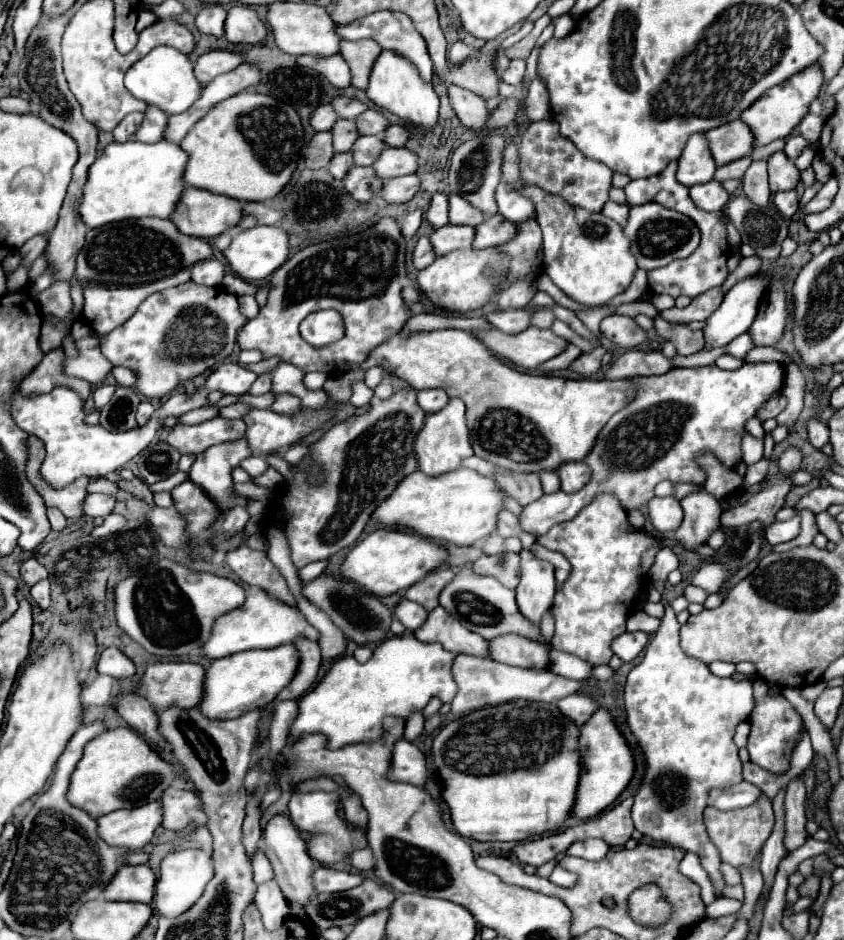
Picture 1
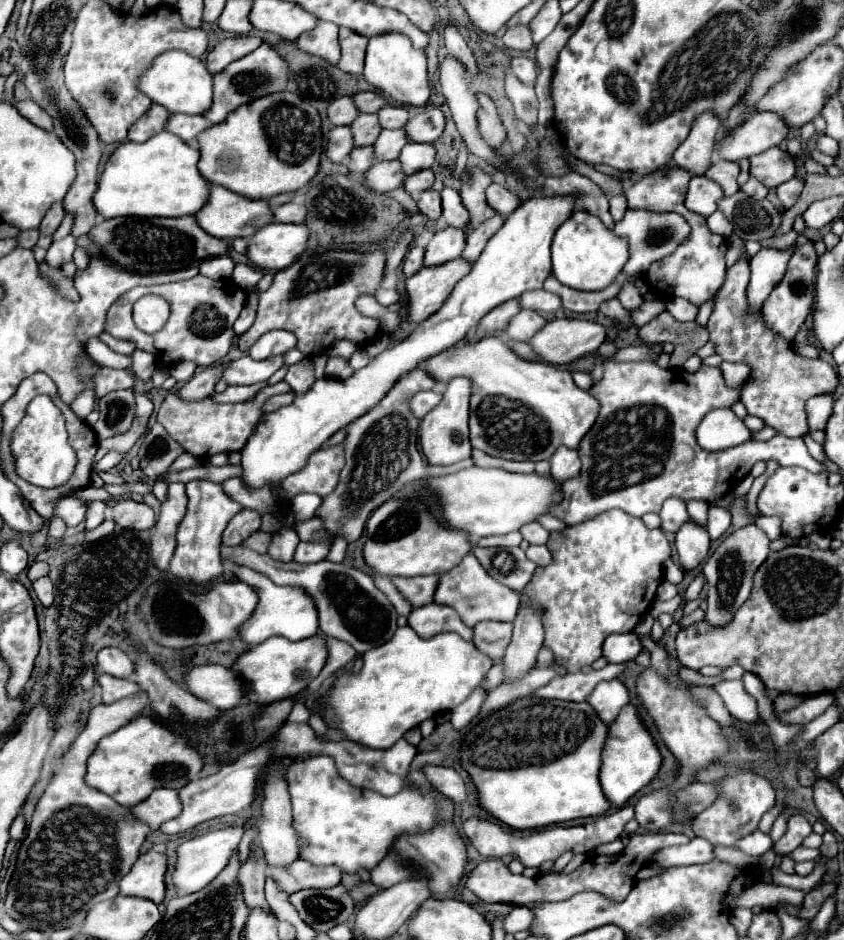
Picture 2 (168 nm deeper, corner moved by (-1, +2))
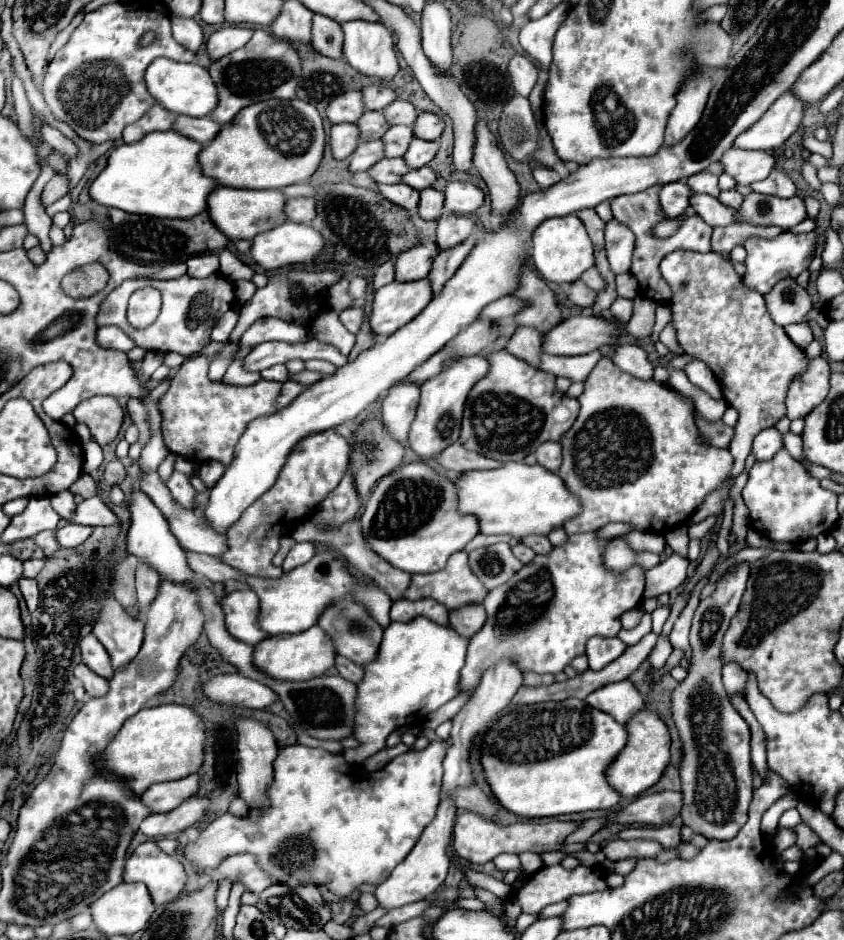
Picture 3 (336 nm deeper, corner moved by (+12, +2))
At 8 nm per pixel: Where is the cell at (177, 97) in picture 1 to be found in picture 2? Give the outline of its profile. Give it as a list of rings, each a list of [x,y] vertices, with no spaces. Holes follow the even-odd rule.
[[[181,50],[161,52],[149,68],[139,76],[137,88],[149,96],[153,102],[165,106],[171,114],[203,114],[211,106],[213,96],[213,76],[207,72],[199,58],[191,58]]]

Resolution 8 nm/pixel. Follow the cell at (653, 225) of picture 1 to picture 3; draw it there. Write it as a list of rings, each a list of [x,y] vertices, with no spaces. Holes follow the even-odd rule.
[[[610,220],[606,224],[606,256],[614,274],[624,274],[630,270],[632,252],[634,234],[628,228],[624,228],[624,224]]]

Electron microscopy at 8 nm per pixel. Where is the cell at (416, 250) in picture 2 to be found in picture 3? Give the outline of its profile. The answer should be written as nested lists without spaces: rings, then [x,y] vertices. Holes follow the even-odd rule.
[[[384,262],[372,276],[372,288],[378,290],[390,282],[394,282],[394,262]]]

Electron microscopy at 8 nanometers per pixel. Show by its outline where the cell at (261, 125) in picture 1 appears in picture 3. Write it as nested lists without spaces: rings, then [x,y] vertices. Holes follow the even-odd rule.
[[[294,98],[292,108],[292,100],[266,100],[244,108],[222,128],[214,142],[202,148],[198,160],[202,172],[222,186],[280,190],[290,184],[308,182],[324,156],[324,146],[322,118],[312,104]]]

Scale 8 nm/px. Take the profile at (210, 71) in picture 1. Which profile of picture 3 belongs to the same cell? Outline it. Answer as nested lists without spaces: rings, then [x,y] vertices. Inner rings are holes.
[[[226,26],[216,30],[208,40],[208,56],[212,60],[218,60],[238,48],[242,48],[252,38],[252,28],[244,26]]]

